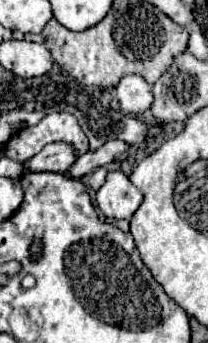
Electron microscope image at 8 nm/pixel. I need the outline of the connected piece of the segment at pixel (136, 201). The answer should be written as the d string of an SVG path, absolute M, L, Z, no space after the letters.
M112 170L108 172L104 186L96 192L96 202L104 216L116 220L120 218L130 220L132 214L142 204L142 194L124 172Z

